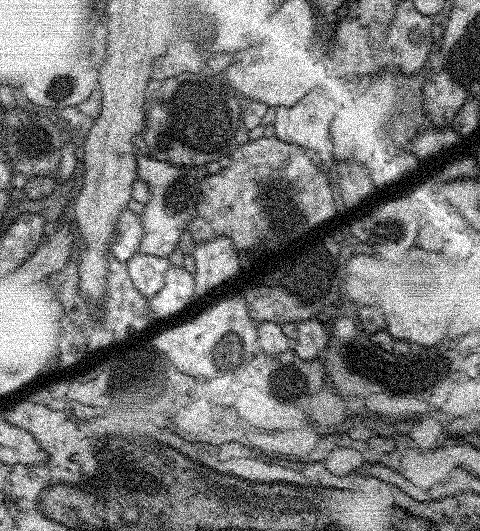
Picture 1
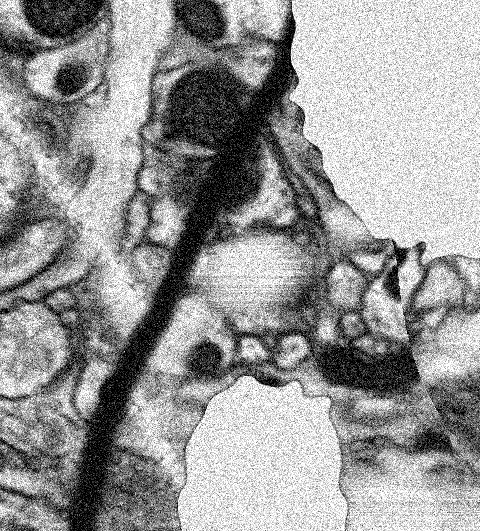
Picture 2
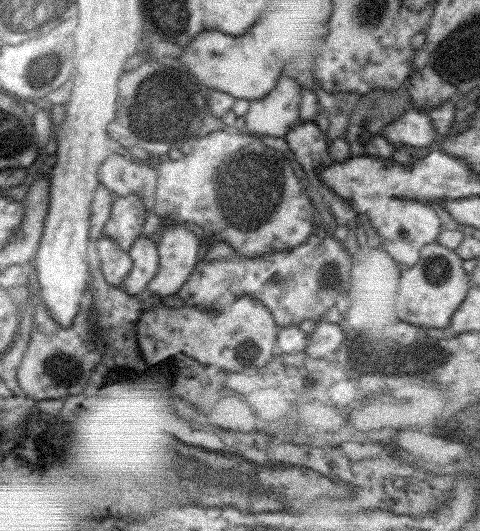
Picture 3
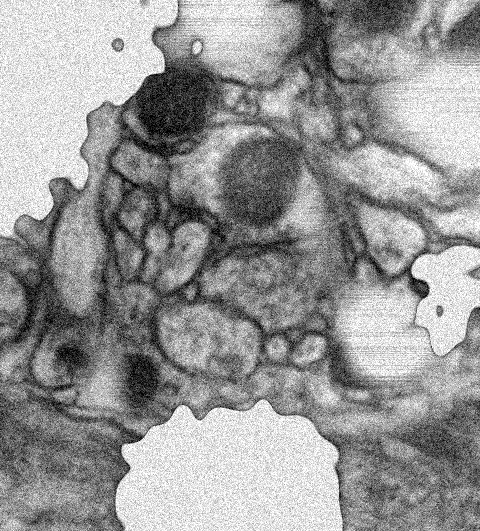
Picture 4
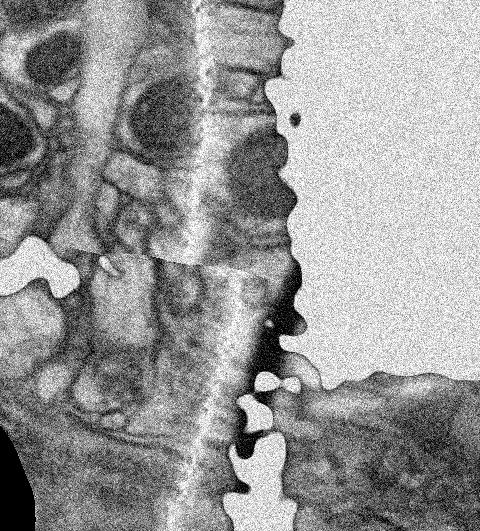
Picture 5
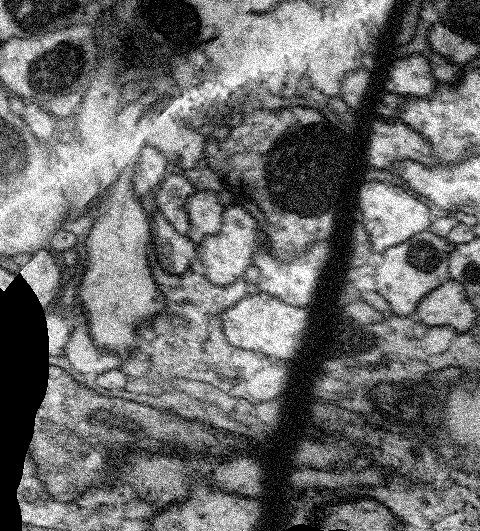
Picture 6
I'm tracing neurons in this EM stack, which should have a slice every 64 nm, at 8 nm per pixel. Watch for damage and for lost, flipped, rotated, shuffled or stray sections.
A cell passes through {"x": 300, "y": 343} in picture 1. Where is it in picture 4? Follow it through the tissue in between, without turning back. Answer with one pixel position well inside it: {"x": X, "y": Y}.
{"x": 311, "y": 351}

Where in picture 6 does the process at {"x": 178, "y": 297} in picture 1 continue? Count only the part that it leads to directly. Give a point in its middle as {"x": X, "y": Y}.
{"x": 205, "y": 207}

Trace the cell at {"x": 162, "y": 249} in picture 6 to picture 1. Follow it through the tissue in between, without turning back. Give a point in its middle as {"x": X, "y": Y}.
{"x": 146, "y": 271}

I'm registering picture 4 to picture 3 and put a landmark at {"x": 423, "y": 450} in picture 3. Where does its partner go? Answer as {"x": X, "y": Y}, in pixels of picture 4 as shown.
{"x": 409, "y": 461}

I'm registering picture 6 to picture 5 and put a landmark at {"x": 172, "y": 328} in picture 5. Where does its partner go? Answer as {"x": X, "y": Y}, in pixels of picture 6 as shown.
{"x": 167, "y": 286}

